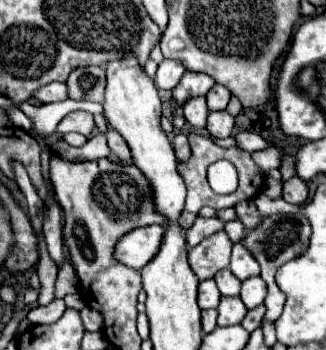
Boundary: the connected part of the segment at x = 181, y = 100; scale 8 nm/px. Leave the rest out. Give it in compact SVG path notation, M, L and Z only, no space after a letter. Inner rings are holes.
M186 71L179 84L172 90L172 99L176 103L174 116L183 116L183 104L190 98L205 96L213 86L213 78L207 74Z

